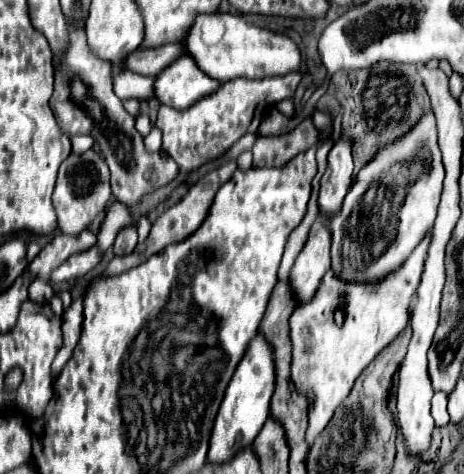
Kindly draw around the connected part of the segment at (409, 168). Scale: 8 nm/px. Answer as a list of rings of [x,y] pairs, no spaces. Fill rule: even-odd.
[[[425,113],[413,131],[391,147],[383,147],[379,155],[375,155],[375,159],[357,173],[341,211],[331,221],[331,269],[351,271],[347,281],[353,283],[379,283],[387,275],[395,273],[407,261],[407,255],[411,255],[411,251],[423,241],[423,235],[433,229],[443,177],[445,171],[441,151],[437,147],[435,117],[433,113]]]

